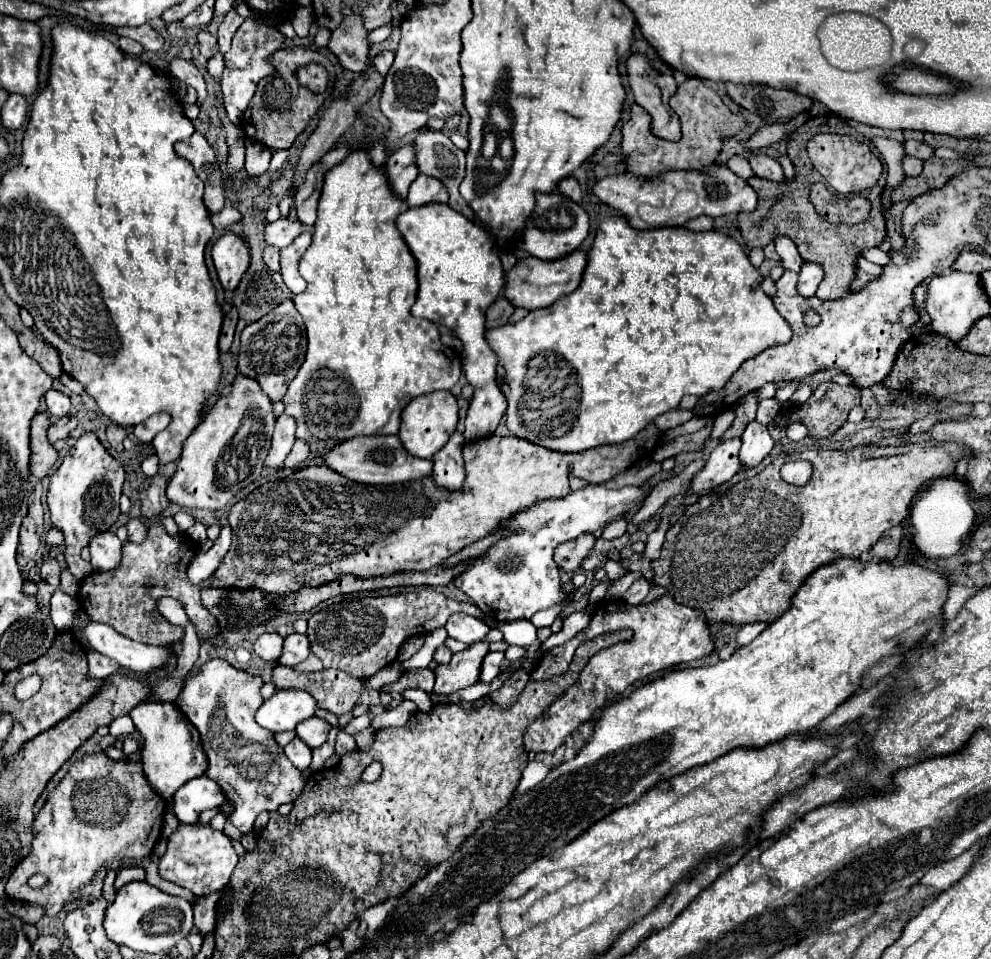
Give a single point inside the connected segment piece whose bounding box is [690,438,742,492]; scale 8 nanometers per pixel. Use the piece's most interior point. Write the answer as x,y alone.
723,463

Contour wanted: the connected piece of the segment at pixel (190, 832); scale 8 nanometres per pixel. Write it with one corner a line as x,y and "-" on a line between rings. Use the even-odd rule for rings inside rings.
180,824
178,830
168,838
168,850
160,860
158,874
164,880
190,890
196,896
208,896
216,890
222,890
228,884
228,878
232,876
236,864
238,854
224,832
216,832
210,826

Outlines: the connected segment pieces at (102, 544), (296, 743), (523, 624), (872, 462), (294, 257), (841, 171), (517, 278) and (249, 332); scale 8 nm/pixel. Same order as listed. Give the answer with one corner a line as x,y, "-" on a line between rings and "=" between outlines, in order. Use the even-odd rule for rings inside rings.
106,530
104,534
96,534
96,538
92,538
90,542
90,556
92,556
90,562
92,562
94,572
112,570
120,564
122,542
110,530
=
294,738
290,744
284,746
284,754
288,756
288,760
298,768
298,770
308,770
310,760
312,760
312,750
300,740
=
512,620
512,622
496,622
496,628
504,634
504,640
508,644
516,644
516,646
528,648
524,658
530,658
530,660
524,662
524,670
530,672
536,666
538,648
540,648
534,624
530,620
=
946,442
942,446
914,446
910,452
894,456
870,454
876,454
876,446
854,448
850,452
806,450
802,454
786,454
774,458
764,470
748,480
700,496
700,500
688,506
670,526
662,554
652,562
652,584
666,588
676,602
702,610
708,624
770,624
788,610
792,594
816,568
834,562
840,556
858,558
872,548
884,530
898,526
908,516
914,494
932,478
952,476
956,460
962,458
966,450
960,444
-
794,458
810,460
816,468
812,480
802,488
784,482
780,476
780,468
=
306,230
290,246
286,246
286,248
280,250
280,266
282,266
280,272
282,272
282,278
284,278
286,286
294,294
300,294
300,292
306,290
306,280
298,272
298,260
302,258
302,254
310,246
310,242
312,242
312,234
=
818,134
808,142
808,156
816,170
826,178
828,184
840,194
852,194
862,192
876,184
882,164
880,160
870,152
868,144
862,144
850,136
838,136
838,134
=
574,250
572,254
568,254
560,260
540,260
540,258
518,260
518,264
508,274
508,284
506,284
504,296
518,308
526,308
526,310
546,308
546,306
554,304
558,298
572,294
580,286
586,264
588,264
586,250
=
286,300
276,310
244,328
238,352
238,372
248,378
254,378
260,384
262,392
272,402
278,402
284,398
288,384
298,372
298,366
304,362
304,356
306,356
306,328
294,302

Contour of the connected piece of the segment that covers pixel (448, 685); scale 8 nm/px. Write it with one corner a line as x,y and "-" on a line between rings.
476,642
462,652
456,652
450,664
436,668
436,694
450,694
458,688
466,688
478,682
478,672
484,656
490,652
490,642

